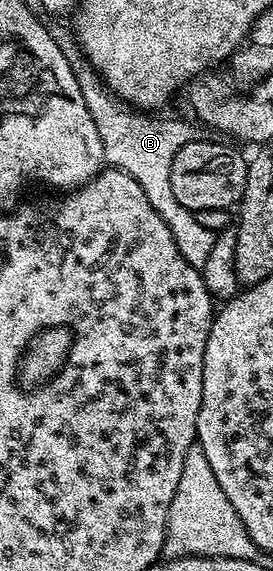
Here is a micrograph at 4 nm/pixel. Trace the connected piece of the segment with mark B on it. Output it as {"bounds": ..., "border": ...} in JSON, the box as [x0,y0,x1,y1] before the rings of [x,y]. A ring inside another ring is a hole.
{"bounds":[49,25,217,269],"border":[[[60,25],[51,26],[49,31],[54,41],[58,42],[58,47],[62,49],[63,56],[70,61],[86,109],[89,110],[90,117],[97,126],[105,164],[130,173],[138,181],[146,194],[146,199],[170,229],[183,259],[191,267],[200,269],[206,263],[214,246],[217,232],[199,225],[194,212],[179,204],[174,189],[170,186],[170,172],[174,157],[183,145],[198,139],[200,131],[197,131],[190,122],[182,119],[152,119],[156,117],[123,107],[119,100],[109,93],[103,79],[85,58],[76,42],[75,34],[69,28],[67,30]]]}

